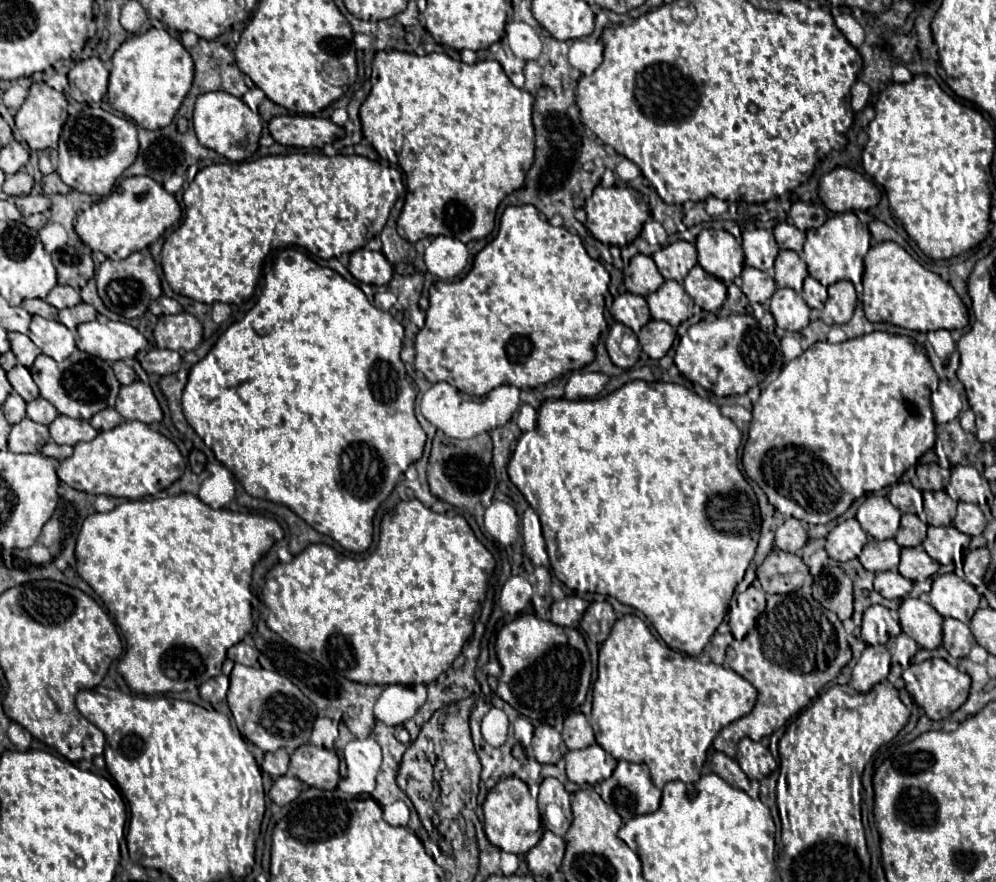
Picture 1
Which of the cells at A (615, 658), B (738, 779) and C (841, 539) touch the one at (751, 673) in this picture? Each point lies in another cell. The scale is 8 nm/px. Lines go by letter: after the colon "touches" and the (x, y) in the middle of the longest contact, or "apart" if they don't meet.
A: touches (743, 715)
B: touches (724, 753)
C: apart

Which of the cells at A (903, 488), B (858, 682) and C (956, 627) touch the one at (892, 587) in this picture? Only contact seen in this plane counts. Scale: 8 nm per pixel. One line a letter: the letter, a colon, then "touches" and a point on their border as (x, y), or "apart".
A: apart
B: apart
C: apart

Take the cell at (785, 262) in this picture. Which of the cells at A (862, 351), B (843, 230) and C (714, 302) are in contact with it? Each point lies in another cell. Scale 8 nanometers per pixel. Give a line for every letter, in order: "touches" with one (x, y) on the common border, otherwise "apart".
A: apart
B: touches (806, 263)
C: apart

